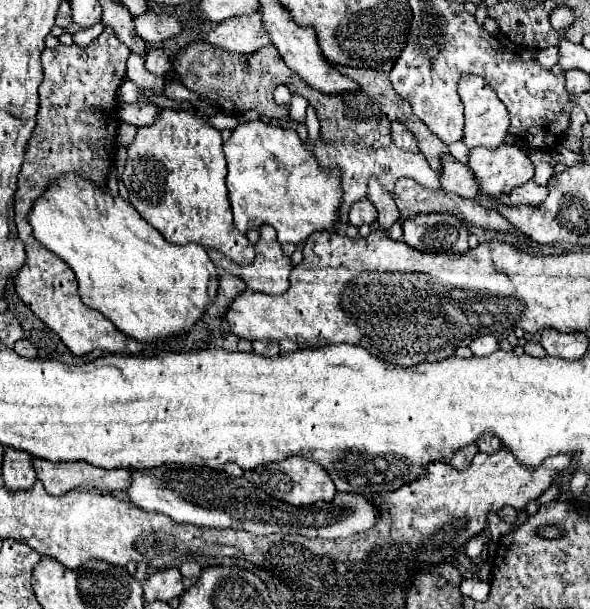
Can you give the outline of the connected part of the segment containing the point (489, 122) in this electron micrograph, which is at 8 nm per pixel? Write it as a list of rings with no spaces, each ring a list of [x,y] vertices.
[[[465,75],[459,81],[459,95],[461,101],[465,105],[465,127],[463,127],[463,143],[473,149],[473,147],[499,147],[505,139],[507,127],[509,127],[509,113],[505,109],[505,105],[501,103],[501,99],[495,95],[495,91],[479,77],[471,77]]]

